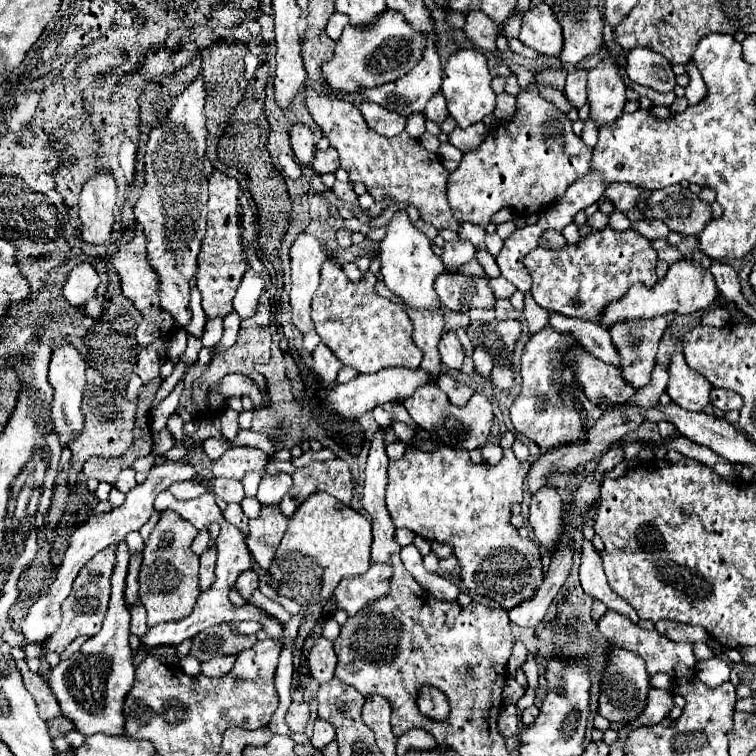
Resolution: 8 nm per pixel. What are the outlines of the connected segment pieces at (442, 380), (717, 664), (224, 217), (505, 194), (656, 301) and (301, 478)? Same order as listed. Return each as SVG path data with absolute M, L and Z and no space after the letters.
M441 375L441 377L437 379L437 385L447 393L449 401L451 401L453 405L457 405L457 407L463 407L463 405L471 399L471 395L475 393L469 385L463 385L463 383L455 381L455 379L449 377L449 375Z
M711 657L707 661L697 661L697 677L707 683L707 687L719 687L729 681L731 667L721 657Z
M219 169L209 175L209 213L207 213L207 233L197 259L197 287L203 295L203 311L207 317L225 317L233 311L233 297L243 279L247 265L243 245L241 245L241 223L239 223L239 183Z
M539 69L529 89L517 95L517 115L511 121L515 127L521 121L517 133L511 135L505 127L497 125L485 137L485 141L477 149L467 151L459 167L449 173L447 199L455 219L487 227L491 215L501 207L511 207L517 213L535 215L547 205L555 203L567 191L567 187L579 179L579 175L587 175L587 171L591 171L593 149L573 133L571 119L567 119L539 93L539 85L563 91L565 77L565 69Z
M679 259L669 267L669 273L665 279L661 279L653 289L647 289L643 285L633 285L623 299L617 303L611 303L605 313L603 313L603 325L611 327L617 321L631 319L631 317L657 317L665 313L679 313L679 315L689 315L695 311L703 311L715 303L719 297L719 289L715 287L715 279L709 269L699 267L693 259Z
M335 459L335 461L311 463L309 467L295 469L293 485L279 503L283 515L293 515L297 507L317 491L325 491L333 495L337 501L341 501L343 505L351 505L353 479L351 479L349 465L341 459Z

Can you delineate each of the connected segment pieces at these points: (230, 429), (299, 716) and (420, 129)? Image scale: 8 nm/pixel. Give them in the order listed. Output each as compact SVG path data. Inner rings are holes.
M227 409L227 413L223 415L223 419L221 419L221 425L223 425L223 435L227 437L227 439L235 439L237 437L237 433L239 433L239 413L237 411L233 411L233 409Z
M291 703L289 711L285 715L285 721L287 721L287 725L289 725L291 731L303 733L305 725L309 721L309 705L307 703Z
M419 113L419 115L411 115L411 117L407 119L405 131L407 131L411 137L419 139L419 137L425 133L425 115L423 115L423 113Z

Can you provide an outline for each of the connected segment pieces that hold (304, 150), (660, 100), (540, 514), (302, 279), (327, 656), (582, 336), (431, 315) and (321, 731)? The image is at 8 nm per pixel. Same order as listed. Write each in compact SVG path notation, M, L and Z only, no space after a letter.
M293 123L289 127L289 141L291 141L291 149L295 157L299 159L299 163L309 165L315 155L315 141L313 141L311 129L303 123Z
M625 69L621 71L621 75L623 75L626 86L633 88L639 93L641 97L647 97L648 99L650 99L653 106L669 107L676 98L676 95L673 91L668 93L659 93L655 90L652 90L651 88L637 85L631 82L626 74Z
M543 485L531 497L527 523L535 533L535 541L549 547L551 551L555 551L557 539L561 535L561 527L563 527L561 513L563 513L563 503L557 487Z
M301 233L291 247L291 307L293 323L301 333L313 329L311 321L311 297L319 287L319 269L327 261L321 243L309 235Z
M319 637L309 653L309 669L313 679L317 679L319 683L327 683L329 679L333 679L335 665L337 665L337 655L333 651L333 643L325 637Z
M555 311L549 313L549 325L555 327L555 331L571 331L571 335L575 335L579 339L579 343L583 347L587 347L587 351L591 355L595 355L597 359L611 363L611 365L619 365L619 355L611 343L609 331L603 325L567 317L567 315L561 315Z
M407 307L407 315L409 315L409 319L413 321L413 327L415 327L413 341L423 353L421 367L429 375L439 377L441 357L439 357L439 351L437 351L437 343L443 335L443 313L441 313L441 309L435 307L435 311L411 311Z
M315 719L315 725L313 725L313 737L311 737L311 743L317 747L317 749L323 749L329 741L335 739L335 727L331 727L331 723L323 721L323 719Z

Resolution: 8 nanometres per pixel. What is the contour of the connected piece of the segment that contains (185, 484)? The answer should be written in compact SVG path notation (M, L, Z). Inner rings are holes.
M179 481L179 483L169 485L169 491L177 499L191 499L191 497L203 495L207 489L205 489L205 485L197 485L197 483L191 483L191 481Z

